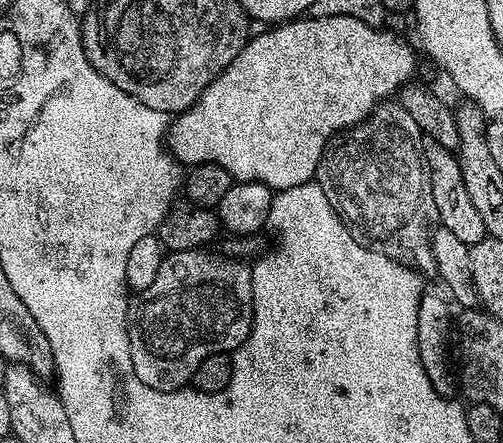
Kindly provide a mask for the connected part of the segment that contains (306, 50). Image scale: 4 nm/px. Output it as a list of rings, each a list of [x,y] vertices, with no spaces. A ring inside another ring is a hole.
[[[298,17],[270,26],[268,29],[262,30],[265,31],[262,35],[254,34],[239,53],[239,57],[235,57],[235,61],[231,61],[231,65],[227,65],[227,69],[223,69],[223,73],[219,73],[219,77],[215,77],[215,81],[211,81],[211,85],[207,85],[204,93],[186,111],[180,112],[170,122],[167,132],[169,154],[182,165],[214,163],[227,169],[227,173],[233,176],[234,180],[243,183],[262,183],[272,187],[274,192],[291,189],[291,185],[303,185],[310,182],[317,174],[321,155],[330,139],[334,135],[362,123],[379,104],[396,96],[401,88],[414,78],[413,70],[417,67],[417,59],[413,56],[412,49],[399,36],[392,35],[391,32],[385,30],[381,27],[367,25],[355,17],[319,17],[318,19]]]

